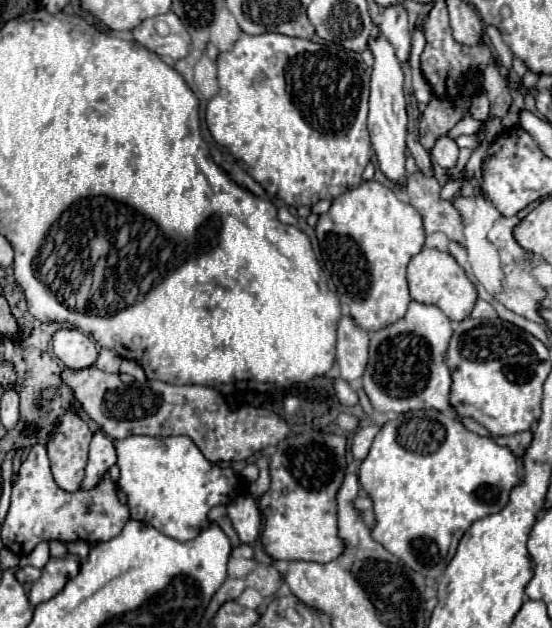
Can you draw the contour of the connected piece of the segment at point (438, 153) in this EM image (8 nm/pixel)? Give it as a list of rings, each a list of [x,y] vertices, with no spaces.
[[[440,137],[436,141],[436,145],[432,147],[430,155],[432,155],[432,161],[434,163],[438,163],[444,169],[450,169],[458,161],[458,145],[450,137]]]

